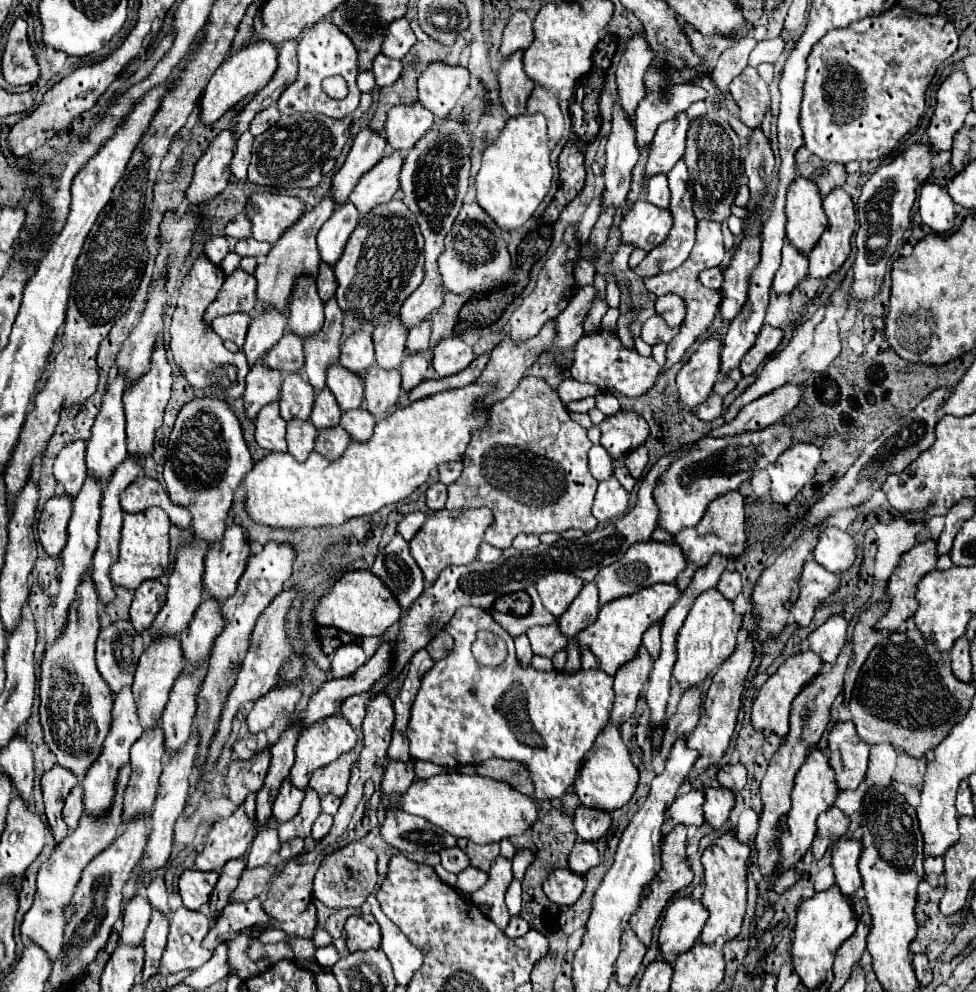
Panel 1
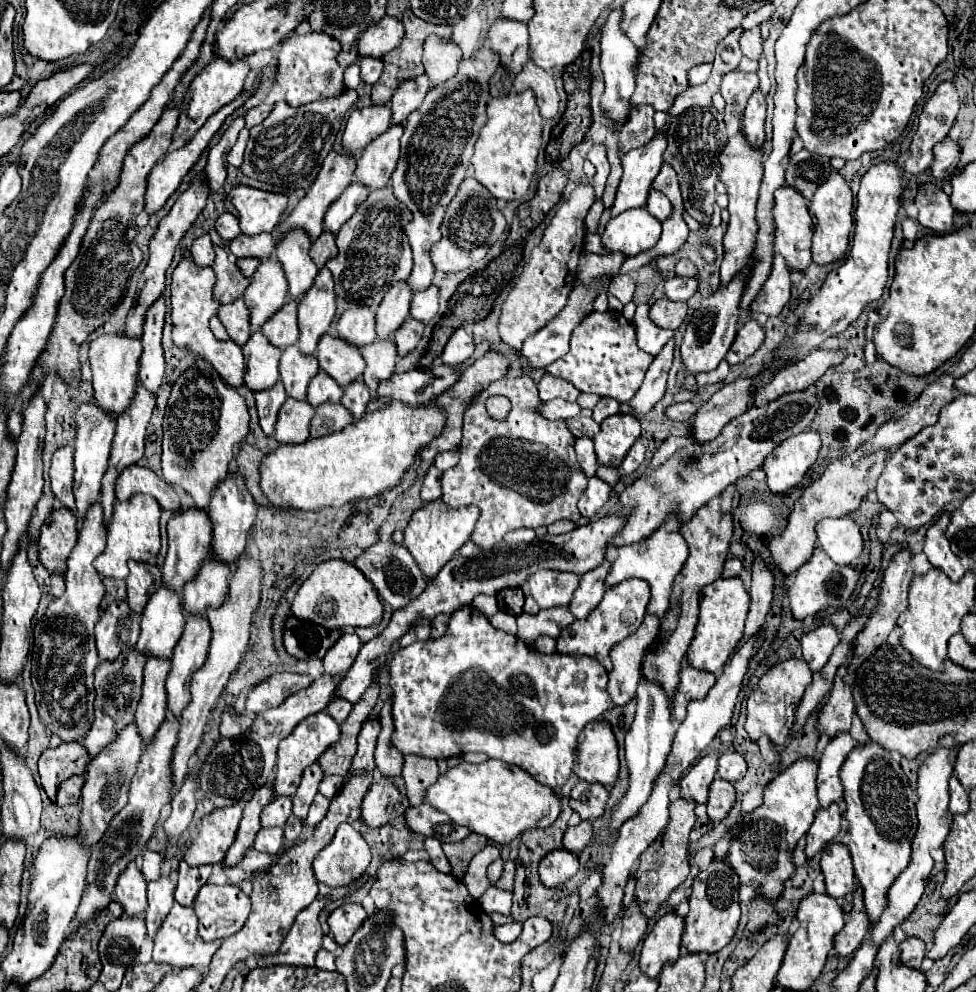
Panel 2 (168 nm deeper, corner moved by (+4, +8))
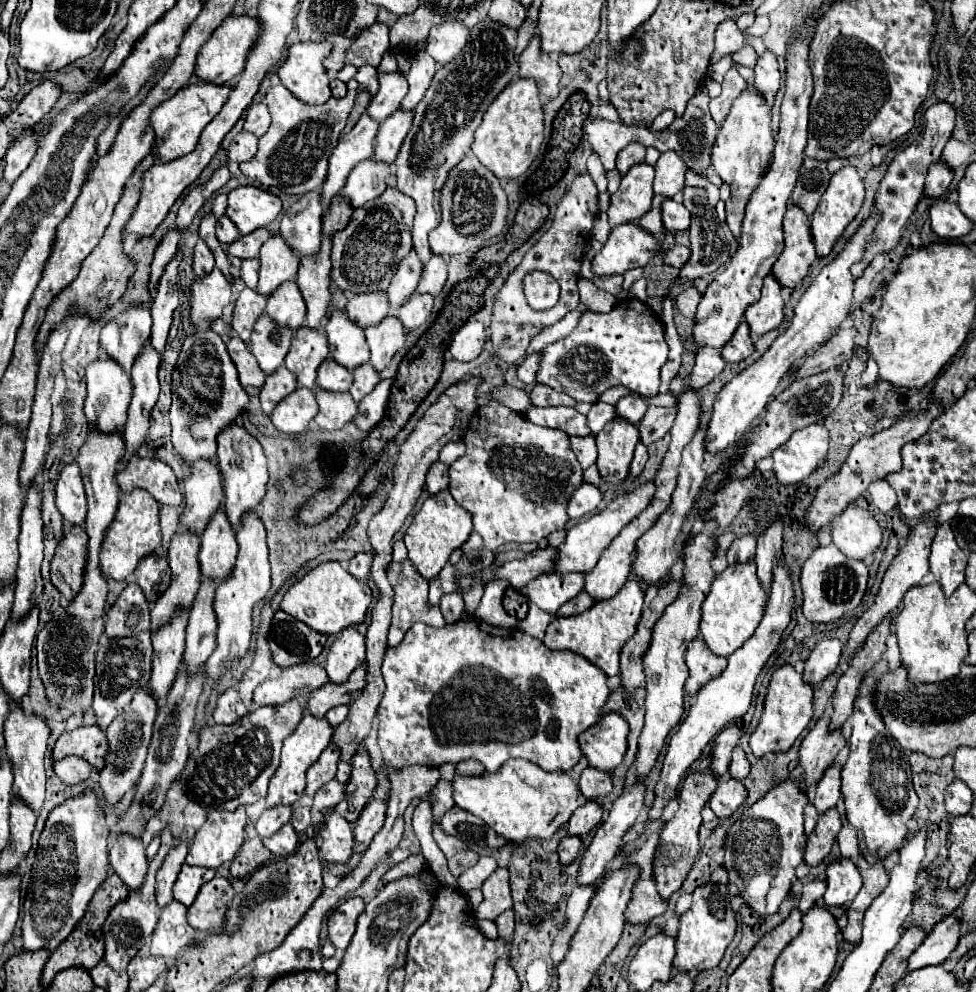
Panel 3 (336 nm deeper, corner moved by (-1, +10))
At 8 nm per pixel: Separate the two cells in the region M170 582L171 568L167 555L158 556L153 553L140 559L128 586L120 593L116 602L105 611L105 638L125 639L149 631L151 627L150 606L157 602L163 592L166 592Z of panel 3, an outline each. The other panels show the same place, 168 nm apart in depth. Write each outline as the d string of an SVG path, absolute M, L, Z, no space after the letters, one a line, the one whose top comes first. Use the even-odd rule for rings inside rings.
M151 554L138 561L132 580L141 588L149 605L157 602L171 582L171 568L167 555Z
M129 580L116 602L105 611L105 638L125 639L149 631L150 609L141 588Z

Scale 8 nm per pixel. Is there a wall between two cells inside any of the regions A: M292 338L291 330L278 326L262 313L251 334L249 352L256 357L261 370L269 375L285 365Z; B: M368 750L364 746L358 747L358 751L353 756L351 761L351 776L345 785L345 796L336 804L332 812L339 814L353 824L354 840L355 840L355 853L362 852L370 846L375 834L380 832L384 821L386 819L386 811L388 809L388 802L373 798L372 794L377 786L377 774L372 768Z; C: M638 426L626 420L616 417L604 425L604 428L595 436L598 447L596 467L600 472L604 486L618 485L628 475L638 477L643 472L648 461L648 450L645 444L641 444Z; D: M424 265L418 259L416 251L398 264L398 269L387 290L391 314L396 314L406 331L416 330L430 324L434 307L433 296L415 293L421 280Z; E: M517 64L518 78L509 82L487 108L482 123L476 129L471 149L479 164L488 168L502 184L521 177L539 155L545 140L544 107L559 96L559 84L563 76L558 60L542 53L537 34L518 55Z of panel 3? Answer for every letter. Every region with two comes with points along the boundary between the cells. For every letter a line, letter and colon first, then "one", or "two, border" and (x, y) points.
A: one
B: two, border (372, 796), (359, 812), (354, 824)
C: two, border (640, 443), (633, 449), (633, 455), (628, 468), (629, 474)
D: two, border (414, 292), (404, 303), (396, 313)
E: two, border (518, 78), (529, 77), (534, 82), (539, 91), (540, 100), (544, 105)

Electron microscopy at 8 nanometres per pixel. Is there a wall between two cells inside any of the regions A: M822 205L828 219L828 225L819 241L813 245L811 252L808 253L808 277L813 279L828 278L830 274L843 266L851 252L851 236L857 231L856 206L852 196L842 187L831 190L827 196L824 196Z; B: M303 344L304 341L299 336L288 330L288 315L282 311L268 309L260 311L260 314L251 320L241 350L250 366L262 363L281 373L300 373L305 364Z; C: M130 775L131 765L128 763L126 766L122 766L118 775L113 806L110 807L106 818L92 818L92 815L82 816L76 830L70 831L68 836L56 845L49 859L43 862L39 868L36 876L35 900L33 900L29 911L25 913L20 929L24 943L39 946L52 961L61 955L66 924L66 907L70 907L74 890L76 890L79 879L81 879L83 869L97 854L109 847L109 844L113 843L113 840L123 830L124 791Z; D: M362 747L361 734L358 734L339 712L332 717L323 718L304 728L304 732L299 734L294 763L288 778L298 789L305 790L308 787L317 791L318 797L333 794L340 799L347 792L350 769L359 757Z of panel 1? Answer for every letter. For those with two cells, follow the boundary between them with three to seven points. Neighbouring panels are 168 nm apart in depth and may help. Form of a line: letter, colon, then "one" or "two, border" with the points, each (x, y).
A: one
B: two, border (287, 329), (264, 355), (261, 360), (262, 362)
C: one
D: two, border (360, 737), (350, 750), (326, 765), (315, 769), (308, 779), (308, 786)

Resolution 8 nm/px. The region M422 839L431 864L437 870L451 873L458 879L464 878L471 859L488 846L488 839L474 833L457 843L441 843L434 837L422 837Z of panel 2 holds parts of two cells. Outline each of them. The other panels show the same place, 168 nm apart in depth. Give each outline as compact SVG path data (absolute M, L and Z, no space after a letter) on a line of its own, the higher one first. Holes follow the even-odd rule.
M471 833L462 842L442 843L443 853L451 865L451 875L458 879L464 878L471 859L488 846L487 840L480 834Z
M422 837L425 852L429 855L431 864L444 873L451 873L451 865L442 850L442 843L434 837Z

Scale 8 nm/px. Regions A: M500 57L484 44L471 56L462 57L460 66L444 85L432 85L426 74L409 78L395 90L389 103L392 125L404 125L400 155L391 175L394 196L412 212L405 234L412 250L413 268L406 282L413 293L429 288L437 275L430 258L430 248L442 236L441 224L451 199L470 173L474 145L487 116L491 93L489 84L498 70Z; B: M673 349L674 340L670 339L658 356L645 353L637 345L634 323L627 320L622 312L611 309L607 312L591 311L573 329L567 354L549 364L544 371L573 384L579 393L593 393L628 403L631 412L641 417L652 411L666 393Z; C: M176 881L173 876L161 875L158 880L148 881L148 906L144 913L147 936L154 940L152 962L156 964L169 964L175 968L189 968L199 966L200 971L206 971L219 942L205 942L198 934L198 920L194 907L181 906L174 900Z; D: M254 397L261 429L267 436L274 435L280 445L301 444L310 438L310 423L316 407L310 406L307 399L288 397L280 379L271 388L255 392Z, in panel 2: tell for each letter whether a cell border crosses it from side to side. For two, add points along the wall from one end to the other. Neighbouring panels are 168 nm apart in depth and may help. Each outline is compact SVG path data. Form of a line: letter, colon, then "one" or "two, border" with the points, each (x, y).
A: two, border (432, 85), (427, 90), (418, 107), (406, 118), (404, 124)
B: two, border (655, 356), (645, 371), (643, 381), (628, 400), (628, 403)
C: two, border (175, 900), (158, 926), (154, 939)
D: two, border (288, 397), (277, 412), (274, 434)

